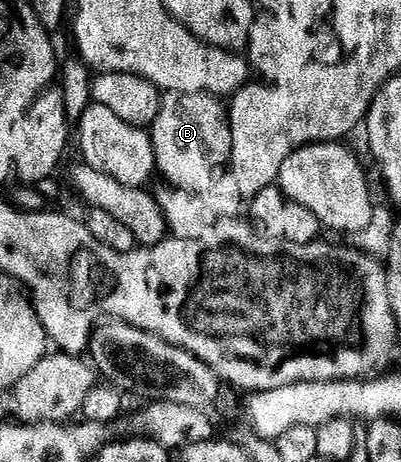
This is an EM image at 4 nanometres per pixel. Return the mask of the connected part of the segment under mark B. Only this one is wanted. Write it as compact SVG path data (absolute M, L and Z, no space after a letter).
M171 90L164 93L159 104L159 114L151 123L149 133L155 149L156 171L167 177L168 187L202 195L205 192L203 186L211 182L211 174L217 177L228 169L233 148L228 107L213 94L179 93Z

